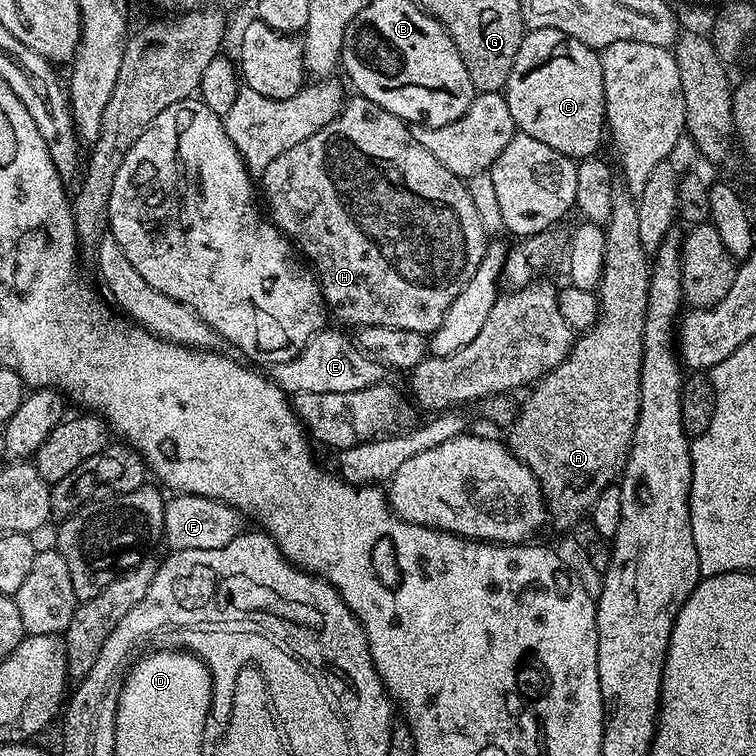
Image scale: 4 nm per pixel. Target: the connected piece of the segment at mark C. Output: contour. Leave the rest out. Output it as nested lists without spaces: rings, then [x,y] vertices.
[[[533,28],[525,35],[522,46],[518,46],[518,58],[510,66],[510,78],[502,89],[506,106],[510,106],[510,118],[514,118],[517,129],[538,142],[546,142],[550,150],[569,156],[573,162],[585,160],[587,156],[601,151],[600,143],[606,140],[606,121],[604,118],[604,79],[600,52],[595,48],[578,42],[562,30]]]

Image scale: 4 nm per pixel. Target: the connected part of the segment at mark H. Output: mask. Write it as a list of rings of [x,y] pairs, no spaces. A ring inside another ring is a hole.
[[[356,94],[353,97],[353,100],[352,97],[345,99],[343,110],[329,124],[322,126],[318,134],[310,134],[310,138],[306,138],[306,142],[298,142],[298,146],[290,146],[286,154],[274,158],[274,162],[266,166],[262,173],[262,200],[272,223],[299,249],[305,261],[311,264],[312,260],[311,267],[320,285],[320,293],[324,295],[327,311],[331,315],[333,312],[344,324],[356,324],[357,329],[366,326],[390,326],[398,330],[431,334],[442,322],[446,310],[450,310],[450,302],[454,302],[454,298],[462,294],[462,286],[466,286],[466,282],[474,278],[474,270],[478,270],[478,262],[482,262],[484,257],[486,233],[482,230],[482,221],[478,219],[467,183],[461,177],[450,174],[450,170],[446,170],[446,166],[442,166],[442,162],[438,162],[438,158],[434,158],[434,154],[426,150],[426,146],[413,140],[409,125],[404,121],[382,110],[382,106],[370,102],[362,95]]]

